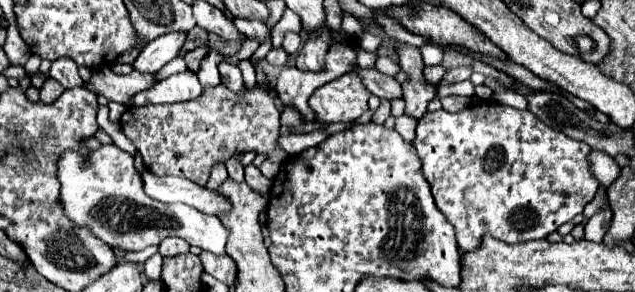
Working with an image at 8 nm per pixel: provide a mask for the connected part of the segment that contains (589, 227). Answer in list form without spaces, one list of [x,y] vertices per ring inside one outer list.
[[[603,209],[599,213],[595,213],[587,223],[585,223],[585,241],[593,241],[593,243],[601,243],[603,235],[607,233],[607,227],[611,223],[611,211]]]

